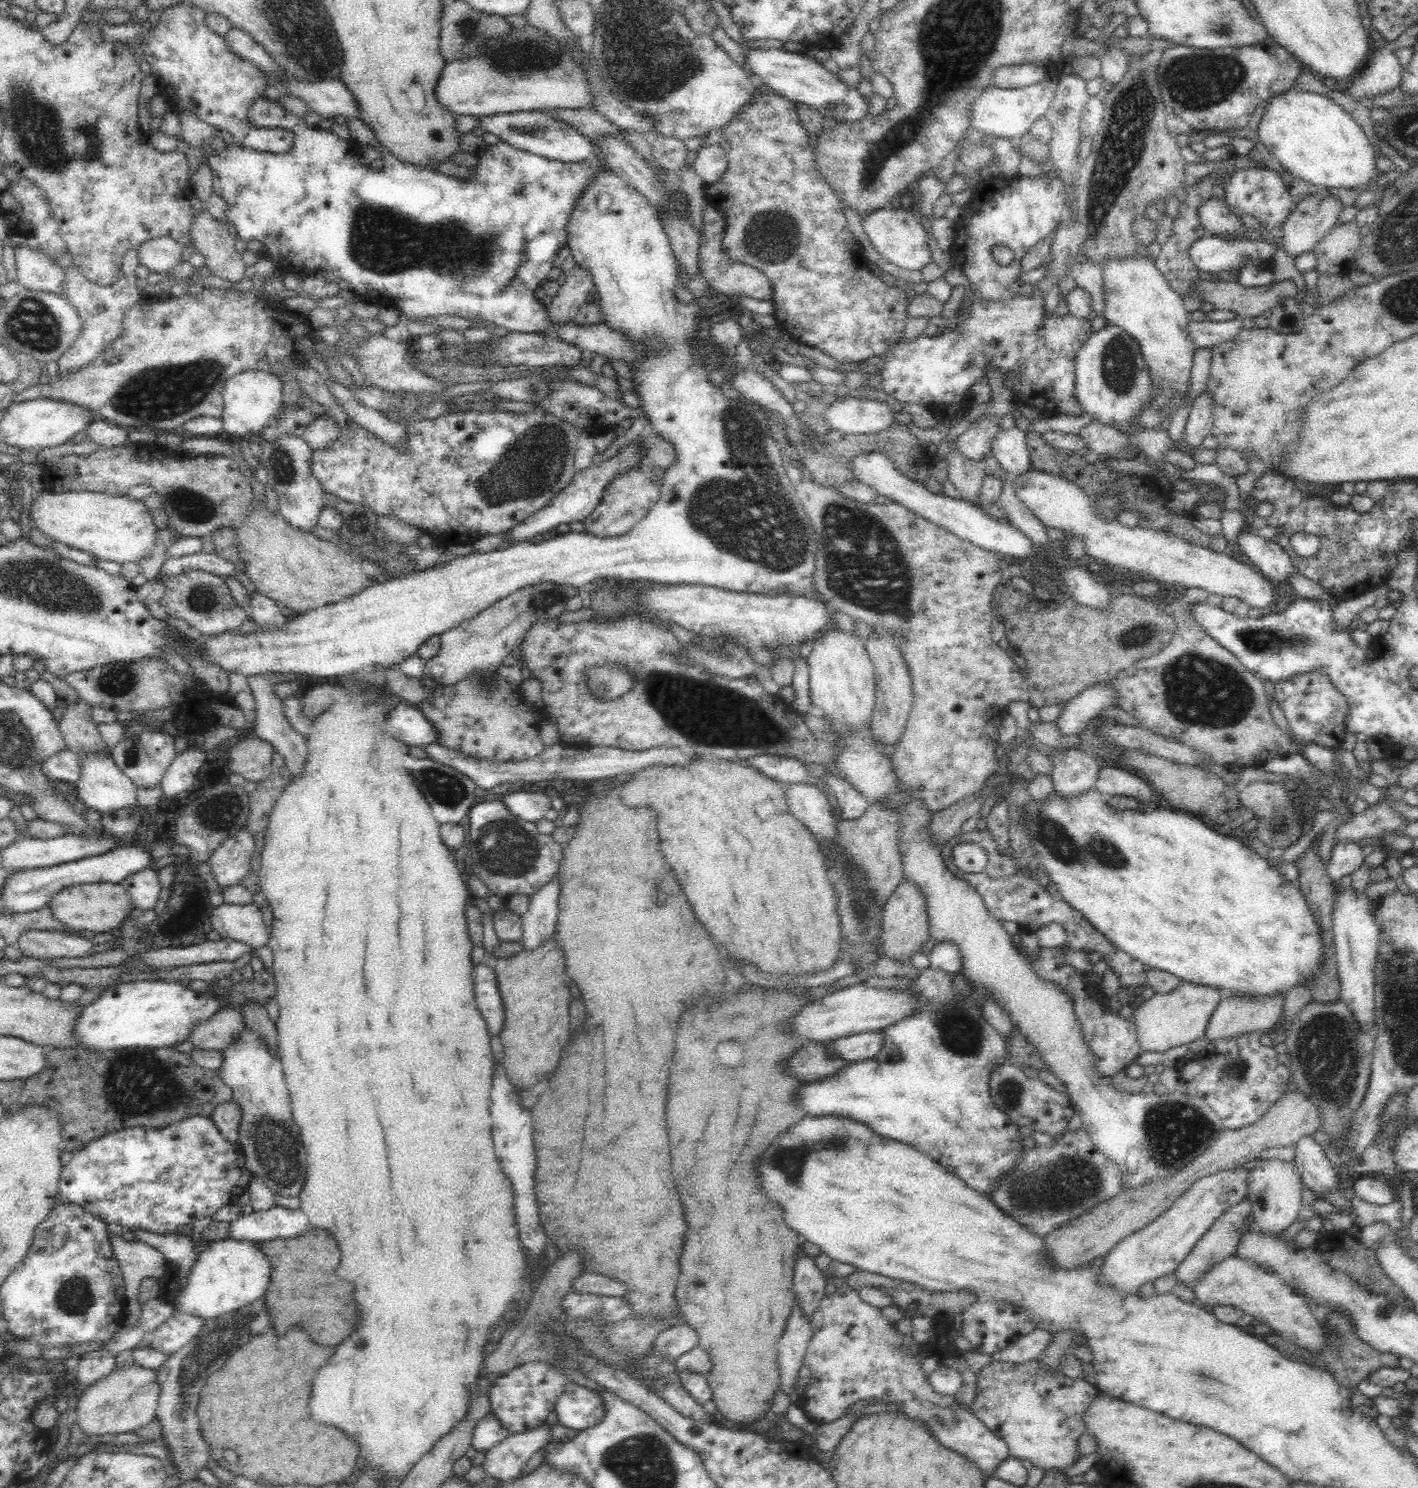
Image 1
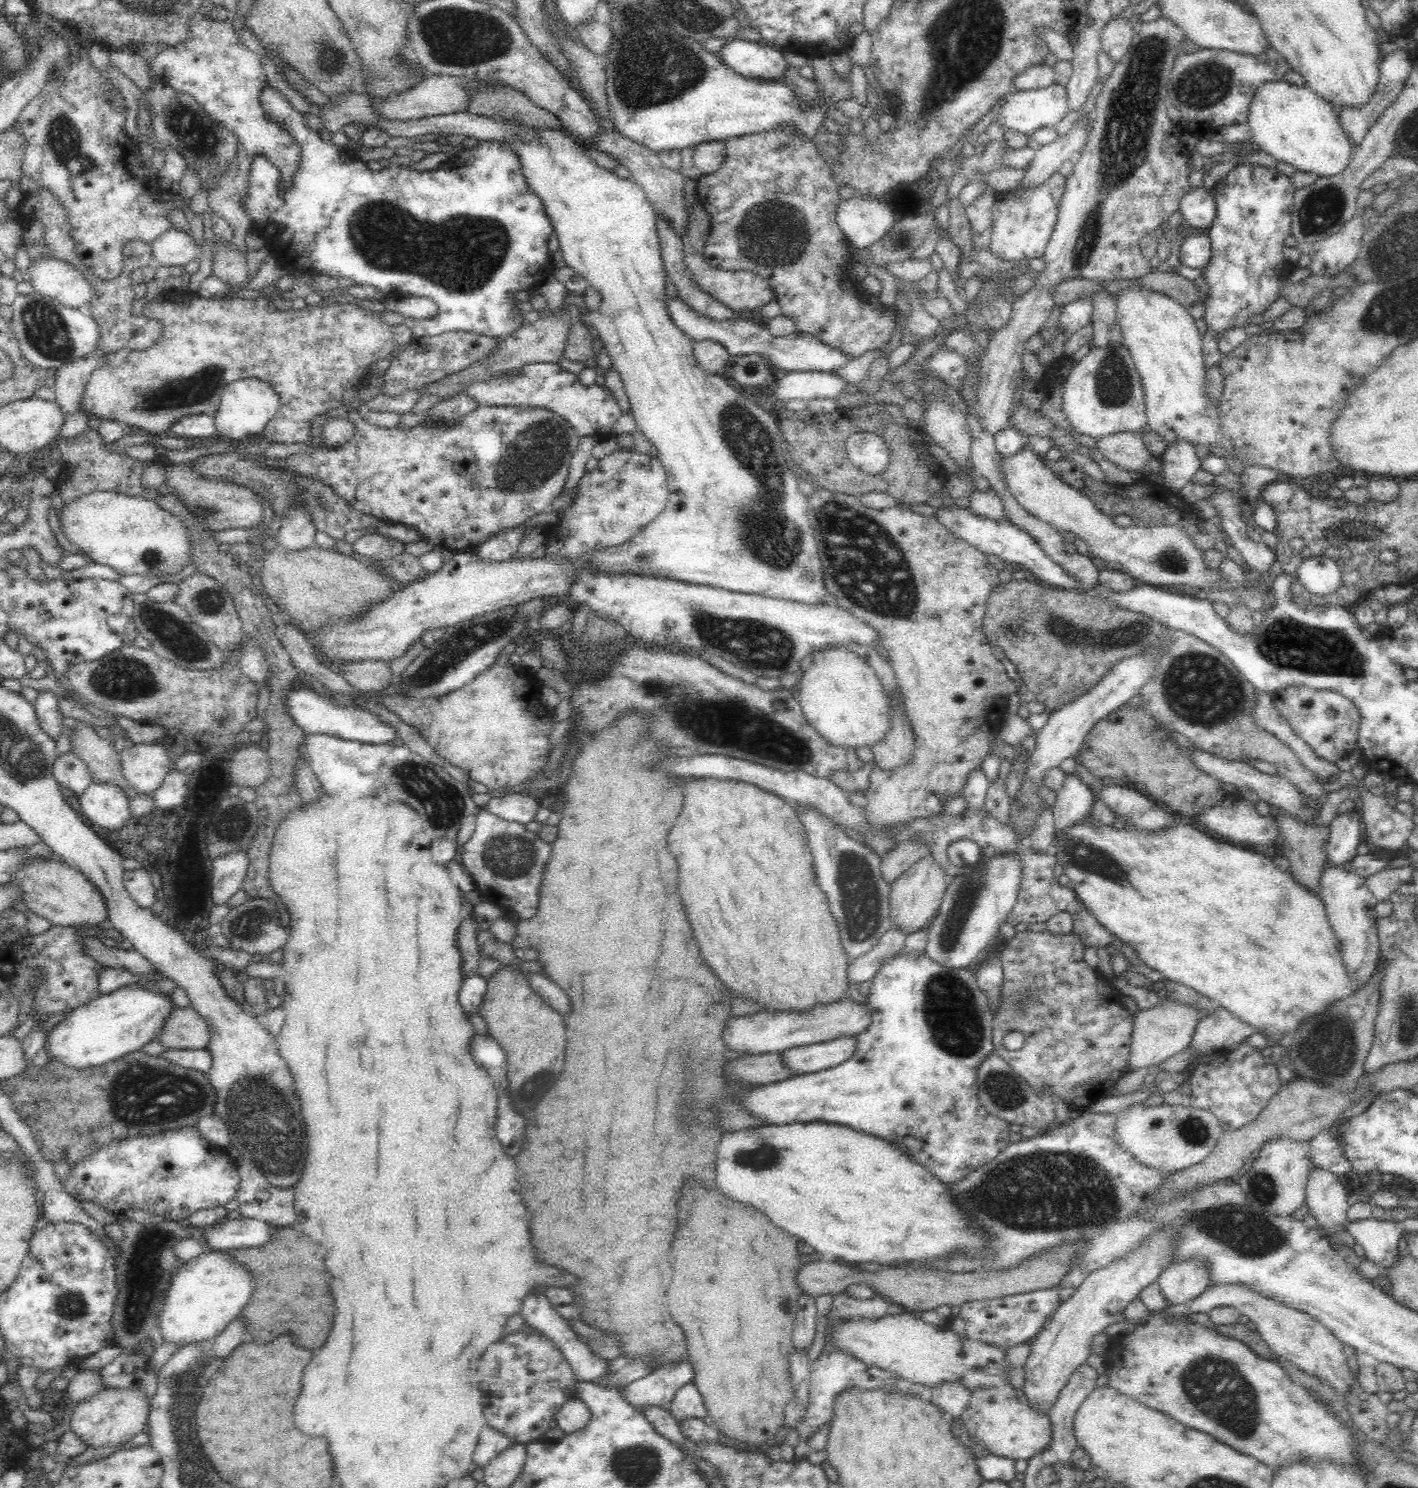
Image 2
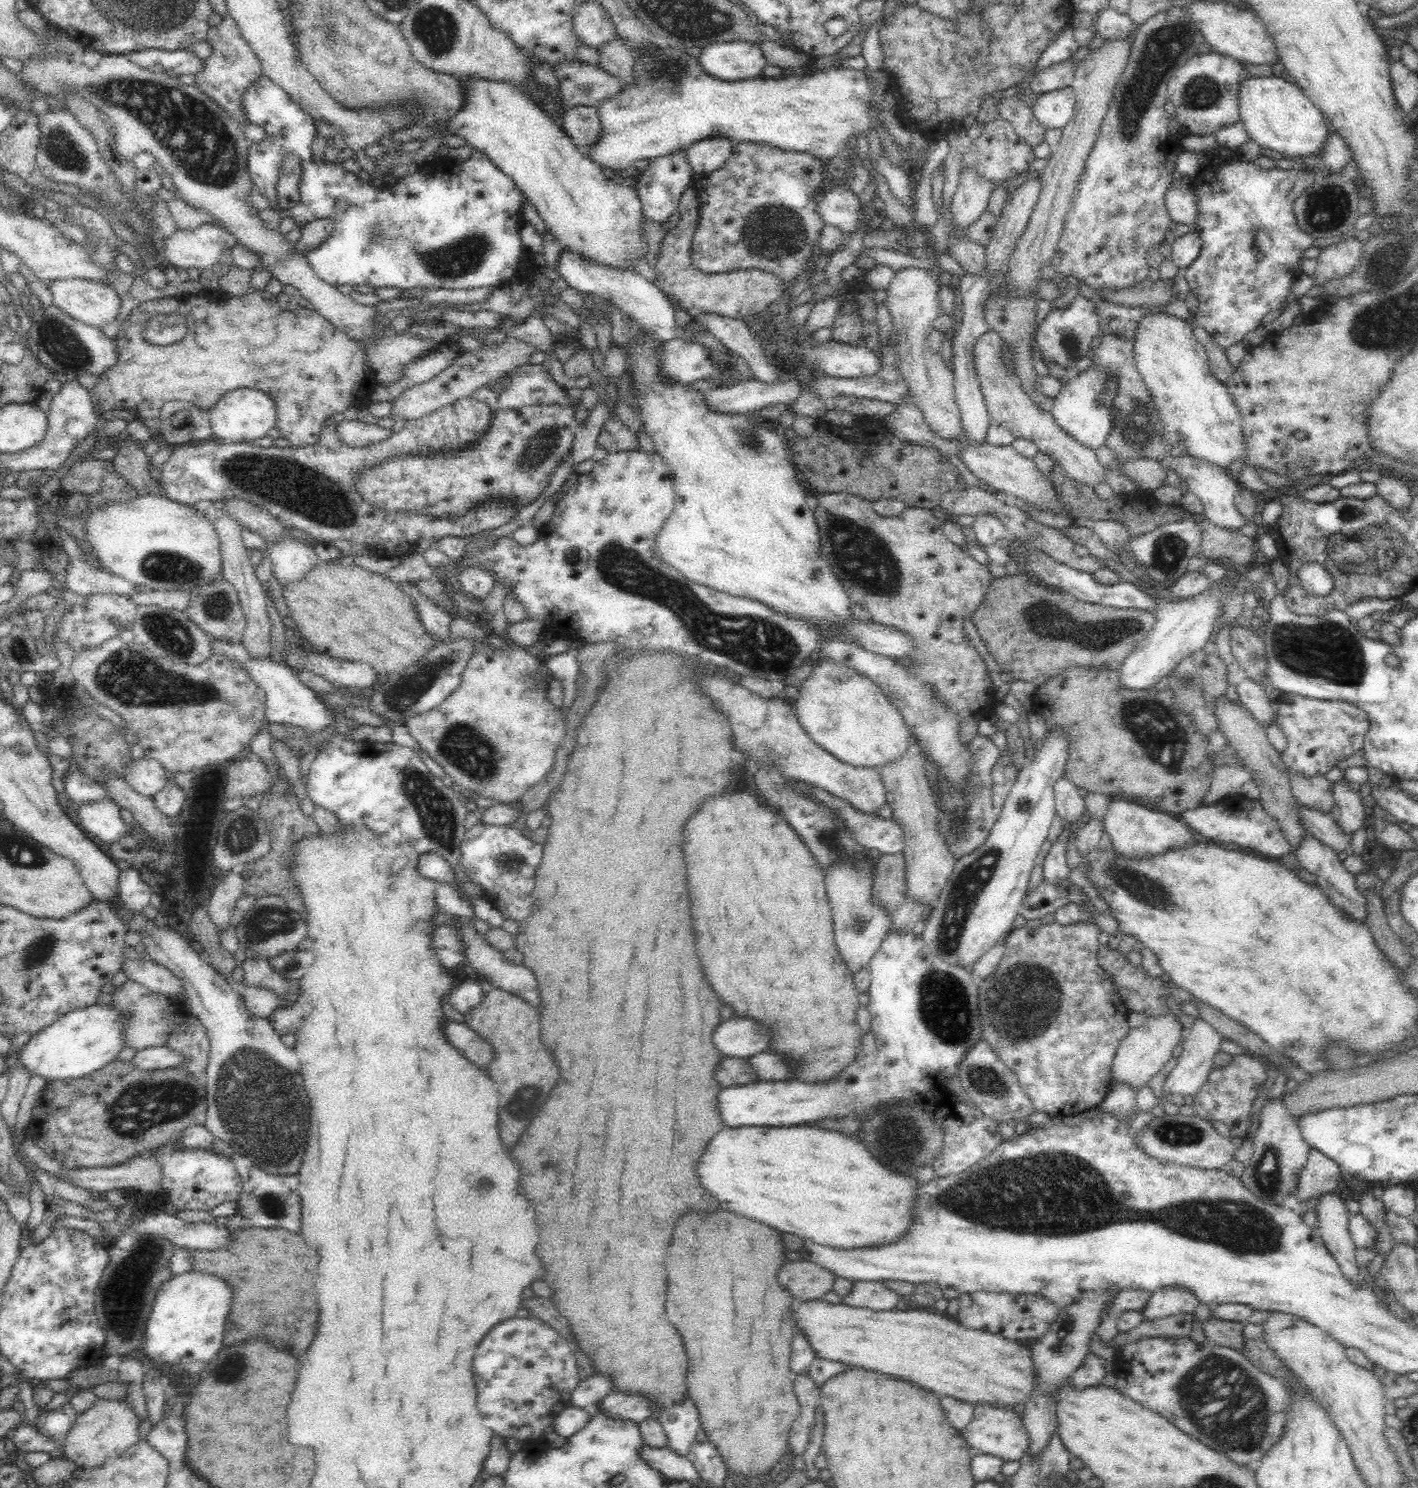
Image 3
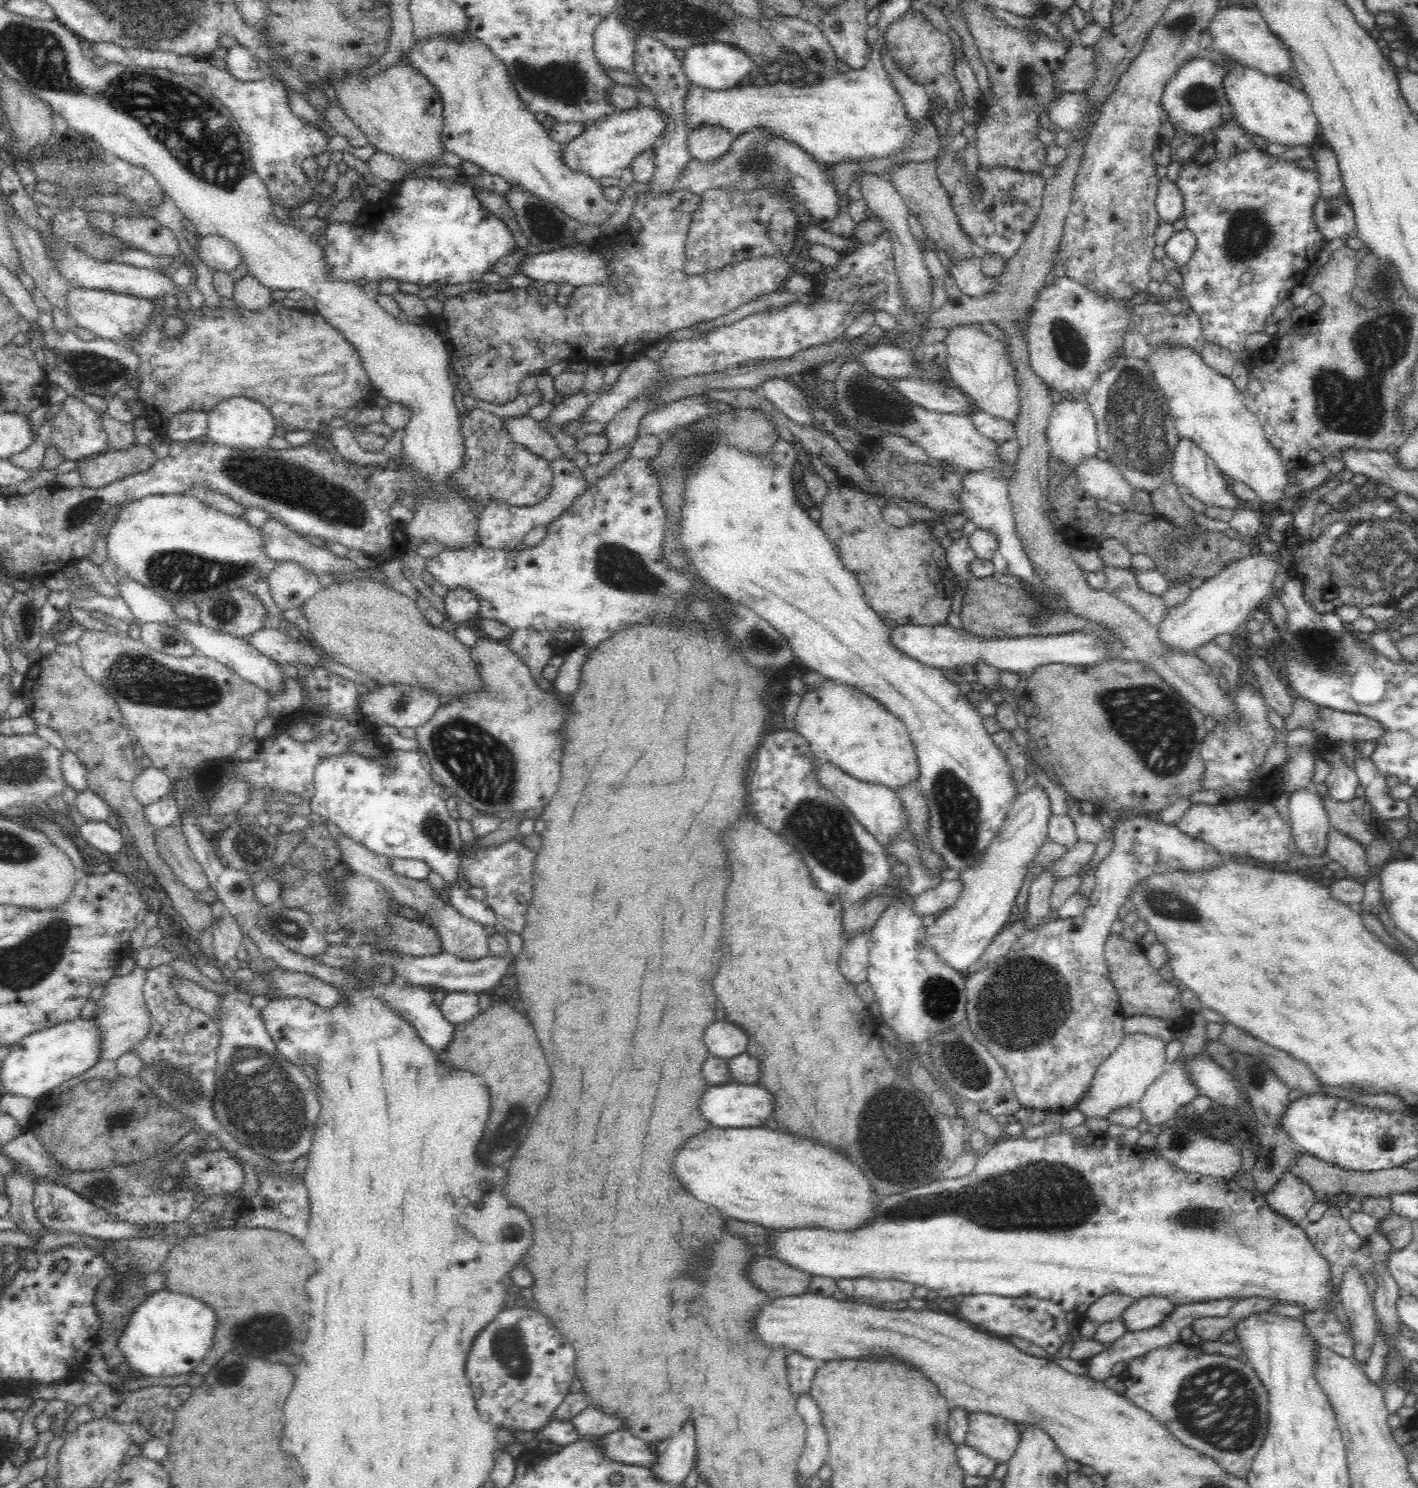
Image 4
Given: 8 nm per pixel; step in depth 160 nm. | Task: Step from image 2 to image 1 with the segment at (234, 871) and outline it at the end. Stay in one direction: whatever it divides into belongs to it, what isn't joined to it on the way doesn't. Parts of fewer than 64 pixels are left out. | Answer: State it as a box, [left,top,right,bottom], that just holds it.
[207,829,254,888]

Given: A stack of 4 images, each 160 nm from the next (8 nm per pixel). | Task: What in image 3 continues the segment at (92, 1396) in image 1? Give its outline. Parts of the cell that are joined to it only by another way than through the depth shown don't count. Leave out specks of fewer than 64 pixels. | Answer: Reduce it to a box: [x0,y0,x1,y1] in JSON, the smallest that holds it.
[62,1399,140,1470]

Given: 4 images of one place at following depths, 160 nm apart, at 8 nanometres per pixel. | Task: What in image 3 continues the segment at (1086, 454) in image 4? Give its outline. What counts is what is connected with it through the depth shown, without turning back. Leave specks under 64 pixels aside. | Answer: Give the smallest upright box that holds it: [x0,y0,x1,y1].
[1050,365,1118,451]

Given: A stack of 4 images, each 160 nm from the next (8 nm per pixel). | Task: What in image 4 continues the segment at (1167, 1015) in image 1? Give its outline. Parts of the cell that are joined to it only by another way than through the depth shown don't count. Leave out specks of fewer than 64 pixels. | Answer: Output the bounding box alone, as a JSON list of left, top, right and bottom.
[1072,1033,1166,1118]

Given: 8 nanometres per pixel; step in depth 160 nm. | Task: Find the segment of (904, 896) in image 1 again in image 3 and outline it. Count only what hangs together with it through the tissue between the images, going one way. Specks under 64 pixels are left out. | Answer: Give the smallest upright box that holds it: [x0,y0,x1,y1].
[879,752,956,904]

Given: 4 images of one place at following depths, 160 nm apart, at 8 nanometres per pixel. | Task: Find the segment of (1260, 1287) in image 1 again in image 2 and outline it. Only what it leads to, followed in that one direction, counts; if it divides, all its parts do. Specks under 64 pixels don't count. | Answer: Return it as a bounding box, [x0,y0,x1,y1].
[1102,1285,1364,1406]

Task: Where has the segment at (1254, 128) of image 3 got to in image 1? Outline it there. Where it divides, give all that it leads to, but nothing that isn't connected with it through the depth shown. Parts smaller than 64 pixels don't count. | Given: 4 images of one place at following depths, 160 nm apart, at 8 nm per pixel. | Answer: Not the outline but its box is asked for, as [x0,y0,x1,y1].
[1255,89,1378,190]

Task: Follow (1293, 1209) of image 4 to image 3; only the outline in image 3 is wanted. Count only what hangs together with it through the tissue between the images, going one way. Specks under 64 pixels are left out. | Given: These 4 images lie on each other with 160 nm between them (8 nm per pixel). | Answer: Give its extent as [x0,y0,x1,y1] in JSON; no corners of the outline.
[1291,1148,1342,1205]

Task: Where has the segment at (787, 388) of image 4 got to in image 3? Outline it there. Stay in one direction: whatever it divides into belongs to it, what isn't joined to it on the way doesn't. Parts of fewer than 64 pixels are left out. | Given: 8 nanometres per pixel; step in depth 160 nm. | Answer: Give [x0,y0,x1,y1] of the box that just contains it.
[694,313,780,384]

